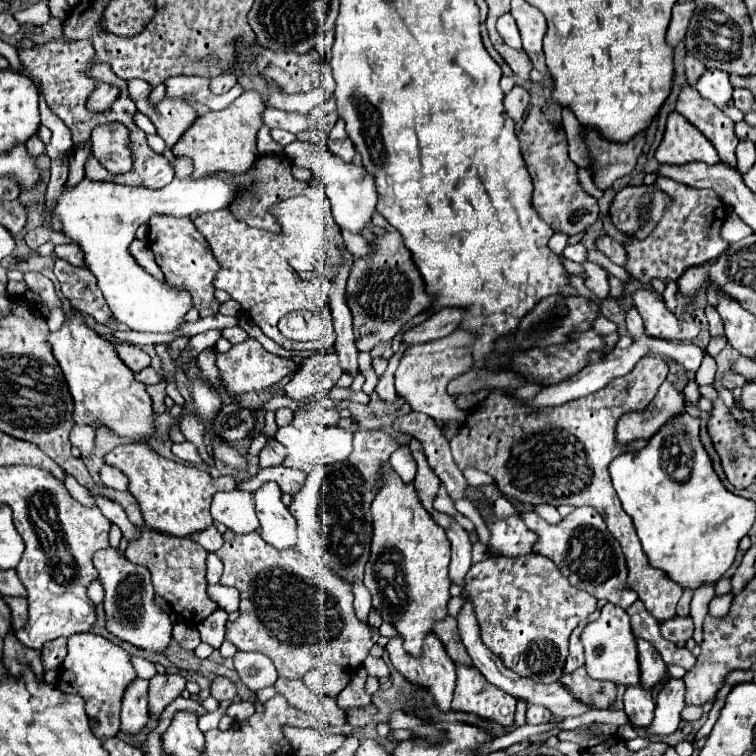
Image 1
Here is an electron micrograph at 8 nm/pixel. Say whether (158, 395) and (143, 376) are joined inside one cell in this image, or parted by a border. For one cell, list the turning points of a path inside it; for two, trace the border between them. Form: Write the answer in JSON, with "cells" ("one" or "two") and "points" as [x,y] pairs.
{"cells":"two","points":[[146,386],[158,384],[163,378]]}

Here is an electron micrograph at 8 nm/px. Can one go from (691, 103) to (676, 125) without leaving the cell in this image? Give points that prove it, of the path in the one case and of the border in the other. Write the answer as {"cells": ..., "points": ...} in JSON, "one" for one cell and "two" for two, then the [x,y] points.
{"cells":"two","points":[[676,110],[679,114],[682,114],[690,123],[692,123],[694,127],[697,127],[712,142],[712,145],[718,152],[719,158],[721,160]]}

